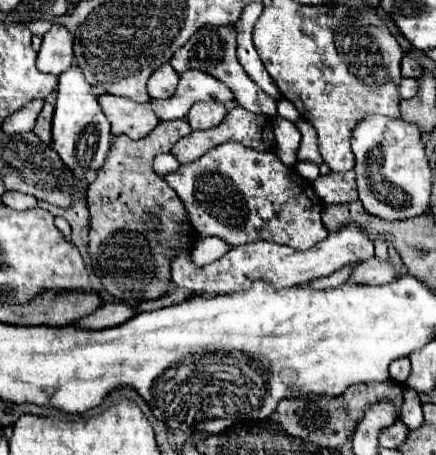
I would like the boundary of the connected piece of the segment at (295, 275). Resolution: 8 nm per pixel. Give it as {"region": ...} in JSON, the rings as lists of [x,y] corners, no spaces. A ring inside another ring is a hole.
{"region":[[[345,224],[337,232],[329,232],[329,236],[315,244],[309,250],[295,250],[277,242],[257,240],[251,244],[235,246],[225,256],[207,266],[195,266],[191,260],[189,249],[175,248],[175,258],[171,262],[171,282],[187,288],[191,292],[207,292],[207,294],[225,294],[231,290],[247,290],[255,278],[267,278],[275,284],[275,288],[309,284],[315,278],[333,274],[351,262],[361,262],[373,258],[373,240],[367,238],[367,232],[357,224]]]}

